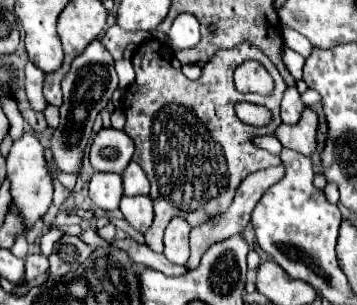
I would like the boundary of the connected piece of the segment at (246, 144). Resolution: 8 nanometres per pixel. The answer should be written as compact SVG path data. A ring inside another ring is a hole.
M155 38L141 44L131 58L137 78L121 100L121 108L127 116L125 132L135 142L133 160L145 170L151 182L149 198L155 206L155 220L145 234L145 242L155 252L163 252L163 232L171 218L181 216L189 226L203 224L211 216L211 204L217 204L215 214L229 208L235 190L245 176L281 164L279 156L257 148L253 136L265 136L277 130L281 124L279 102L287 88L275 64L259 48L247 42L233 50L219 50L213 60L203 66L203 76L199 80L185 78L179 60L169 52L173 50ZM247 60L259 60L275 78L275 92L271 96L237 92L233 72ZM241 100L269 108L273 112L273 122L263 128L239 122L233 106Z

